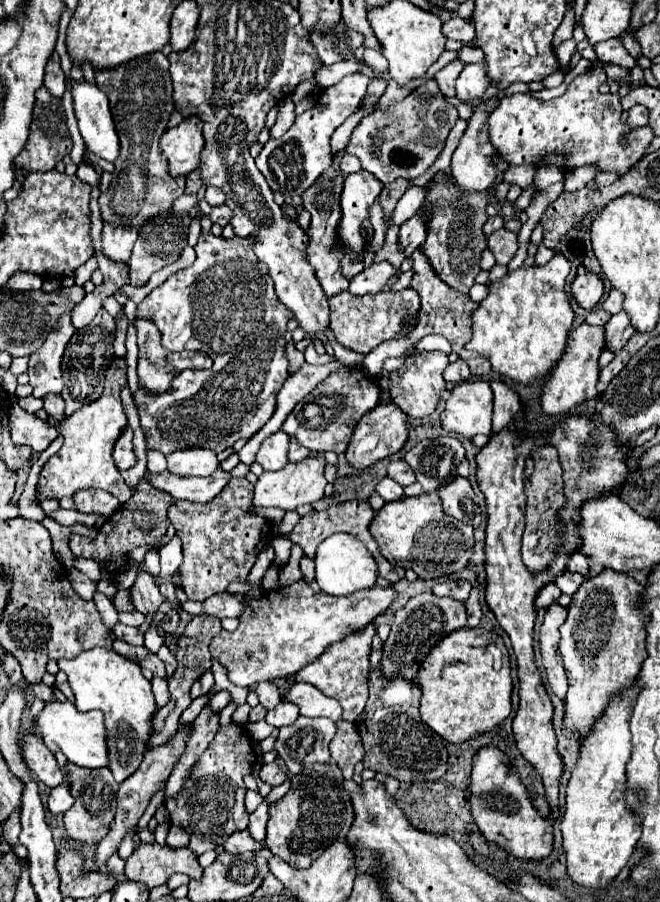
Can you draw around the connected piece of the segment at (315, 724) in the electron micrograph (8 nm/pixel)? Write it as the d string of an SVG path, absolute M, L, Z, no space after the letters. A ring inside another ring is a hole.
M299 716L291 726L279 728L275 750L287 764L291 774L297 774L303 764L329 762L329 742L335 734L335 722L331 718L307 718Z

